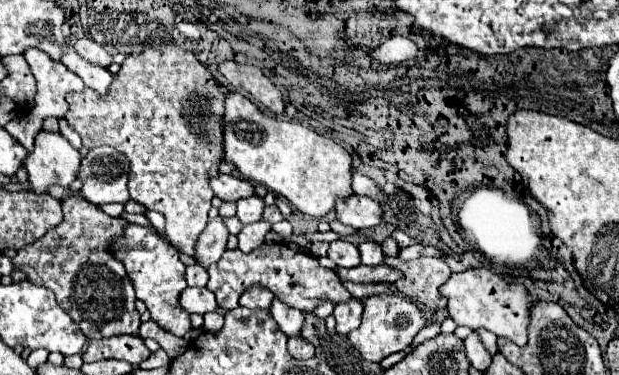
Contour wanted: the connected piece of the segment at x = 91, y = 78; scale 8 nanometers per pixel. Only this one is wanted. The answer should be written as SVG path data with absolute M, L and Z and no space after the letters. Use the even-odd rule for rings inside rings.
M66 40L64 42L64 54L60 58L62 64L66 64L74 74L78 74L86 86L90 86L92 90L96 90L98 94L106 94L108 92L108 86L112 82L112 74L106 70L106 68L100 68L100 66L94 66L92 62L84 60L72 46L70 42Z

